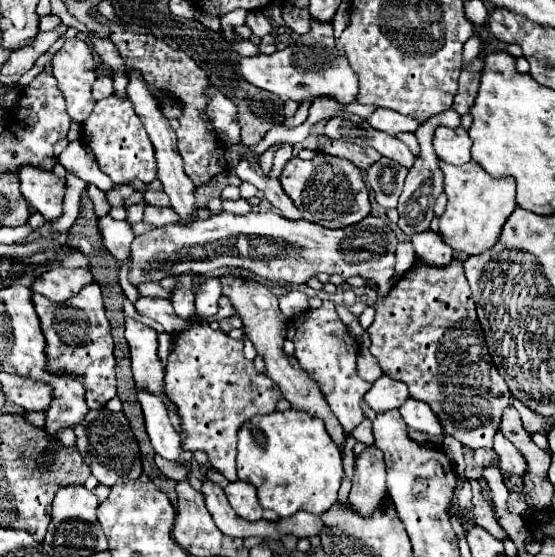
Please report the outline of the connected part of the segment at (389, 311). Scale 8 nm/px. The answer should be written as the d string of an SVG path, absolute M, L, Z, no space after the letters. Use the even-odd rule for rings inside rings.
M453 258L447 266L431 266L417 260L411 270L393 286L387 298L375 302L375 320L367 332L371 336L369 350L377 358L381 370L393 380L409 384L409 394L415 400L427 402L435 414L439 414L445 434L455 436L461 444L473 450L493 448L493 436L499 430L501 414L511 406L511 392L497 372L485 344L461 260Z

